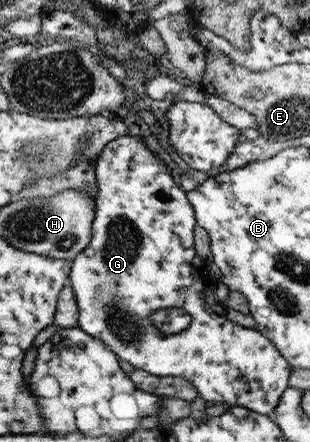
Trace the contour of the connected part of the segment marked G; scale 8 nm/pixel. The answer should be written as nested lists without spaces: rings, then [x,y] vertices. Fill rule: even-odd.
[[[129,133],[108,142],[96,160],[96,178],[98,191],[96,194],[97,207],[96,216],[93,222],[93,237],[86,249],[83,249],[77,257],[72,259],[70,269],[70,285],[73,289],[76,303],[78,306],[78,327],[86,331],[93,338],[98,338],[106,343],[120,360],[129,362],[136,369],[150,371],[155,376],[180,376],[189,379],[198,389],[198,394],[206,400],[206,406],[220,405],[225,403],[232,406],[242,406],[243,408],[267,415],[275,410],[278,402],[281,401],[282,394],[289,388],[290,363],[278,351],[278,347],[270,341],[266,335],[261,334],[256,328],[251,329],[235,324],[228,318],[227,307],[221,304],[217,298],[217,288],[219,280],[213,278],[213,272],[209,268],[209,263],[205,258],[197,256],[197,248],[194,246],[194,230],[198,228],[197,216],[193,216],[192,204],[185,198],[185,192],[175,186],[173,178],[167,172],[167,166],[163,160],[159,160],[153,152],[147,150],[147,146],[139,140],[139,137],[133,137]],[[164,308],[181,308],[186,310],[192,316],[190,328],[175,335],[163,335],[159,329],[156,329],[152,323],[151,316],[155,310]]]

